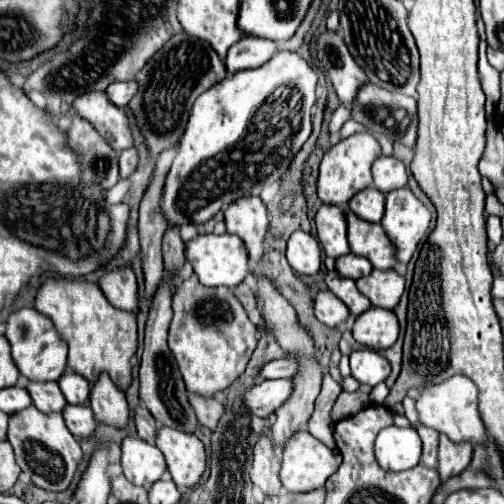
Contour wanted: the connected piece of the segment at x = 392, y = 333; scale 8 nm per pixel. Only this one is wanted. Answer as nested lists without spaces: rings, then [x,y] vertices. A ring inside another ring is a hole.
[[[370,308],[354,322],[354,338],[362,346],[382,350],[390,348],[398,338],[398,318],[392,310]]]

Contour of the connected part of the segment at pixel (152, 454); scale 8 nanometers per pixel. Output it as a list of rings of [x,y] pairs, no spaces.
[[[124,438],[122,442],[122,468],[124,476],[146,490],[158,482],[166,470],[164,454],[140,438]]]

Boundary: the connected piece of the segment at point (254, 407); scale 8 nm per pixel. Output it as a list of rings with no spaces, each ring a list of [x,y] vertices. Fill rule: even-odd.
[[[264,380],[244,396],[248,410],[260,418],[276,412],[292,394],[292,380]]]

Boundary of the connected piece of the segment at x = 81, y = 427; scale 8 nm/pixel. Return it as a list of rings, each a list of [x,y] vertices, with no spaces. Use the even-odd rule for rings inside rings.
[[[68,404],[64,408],[64,420],[66,420],[66,426],[68,430],[76,436],[76,438],[92,438],[94,436],[94,430],[98,426],[90,406],[72,406]]]

